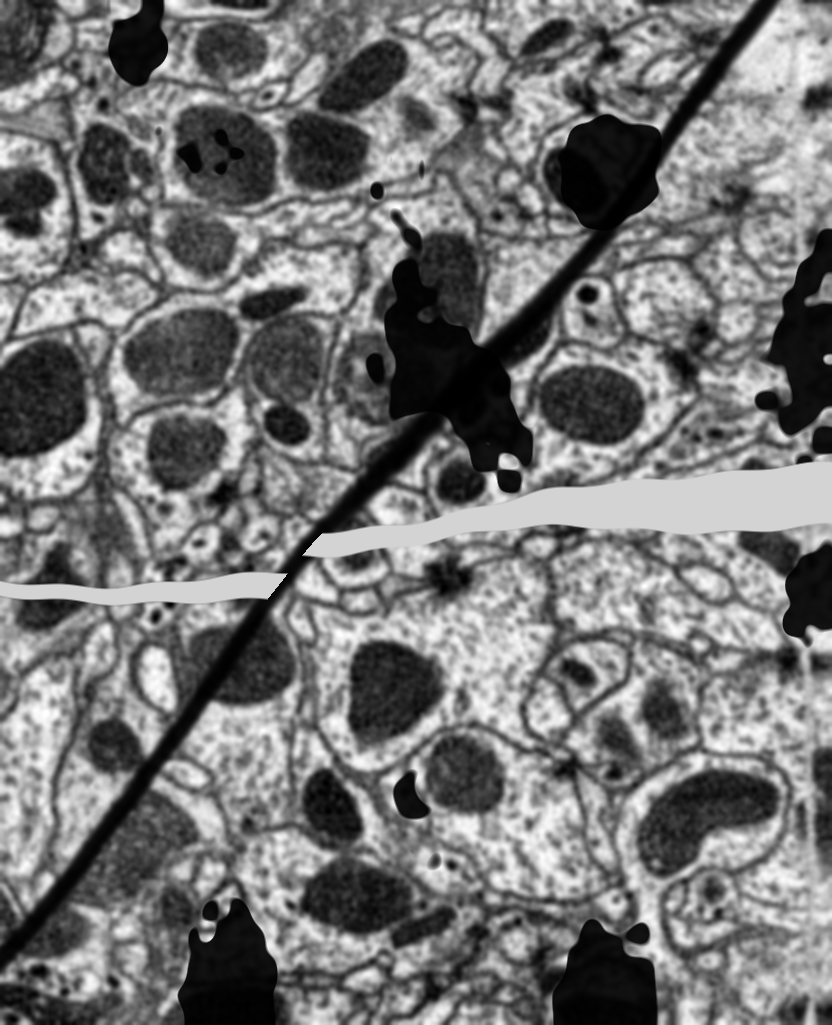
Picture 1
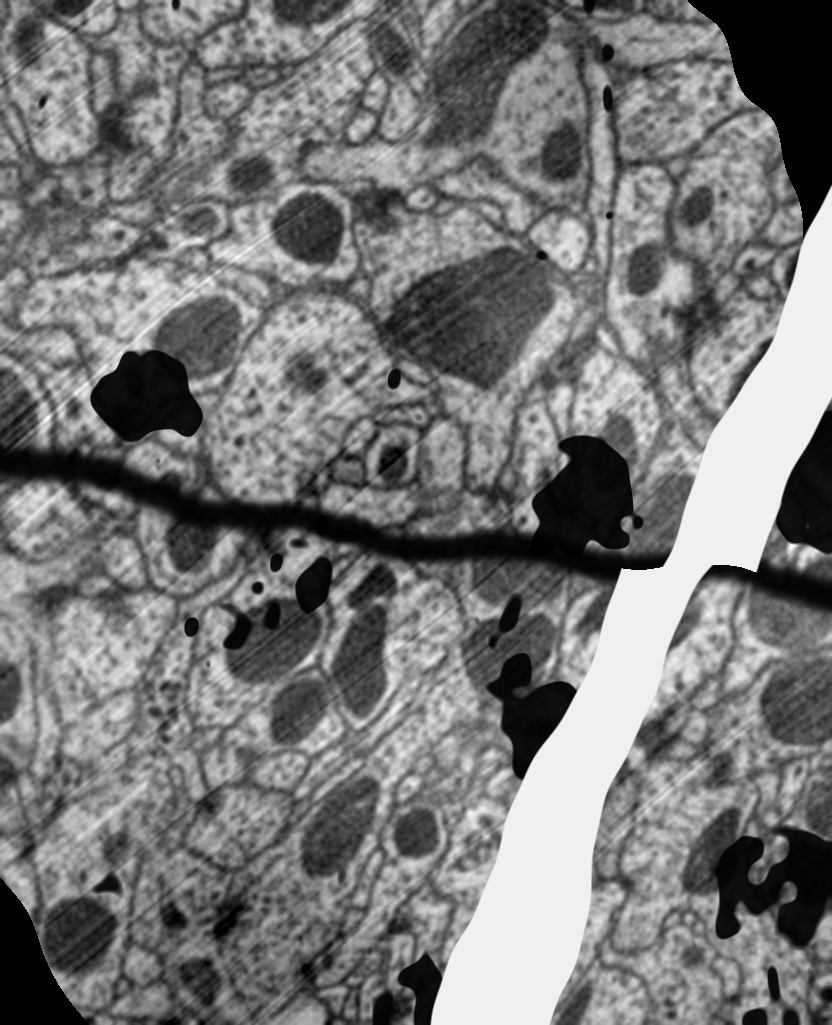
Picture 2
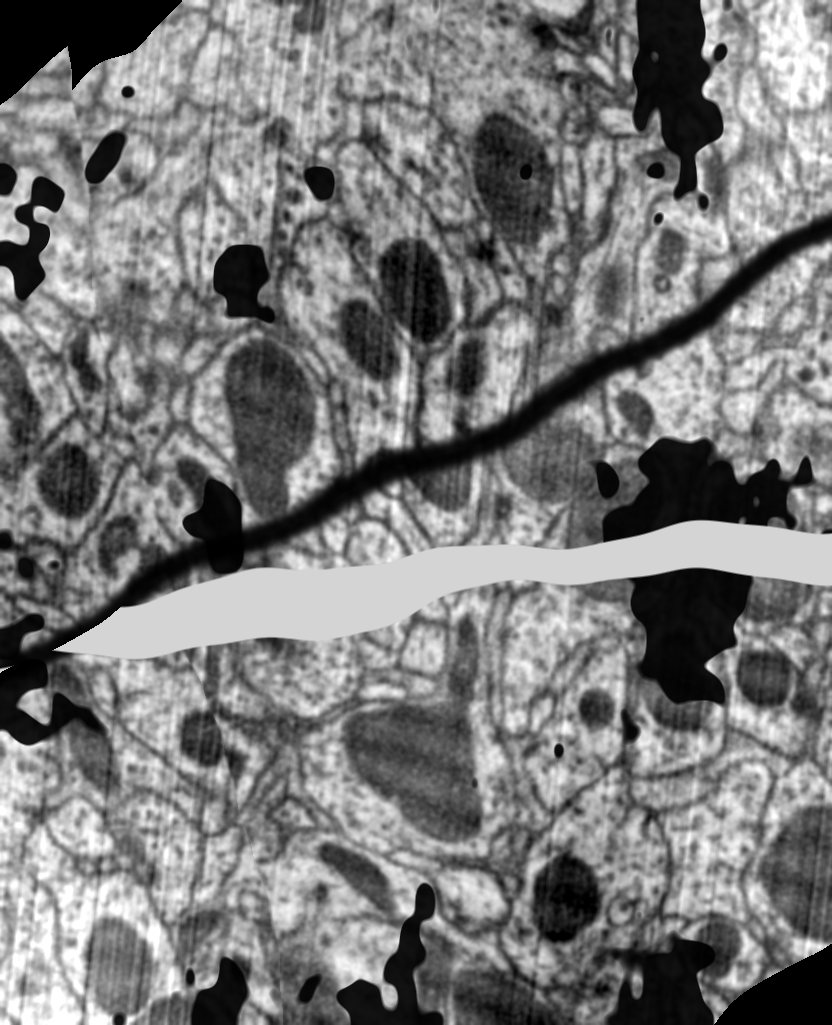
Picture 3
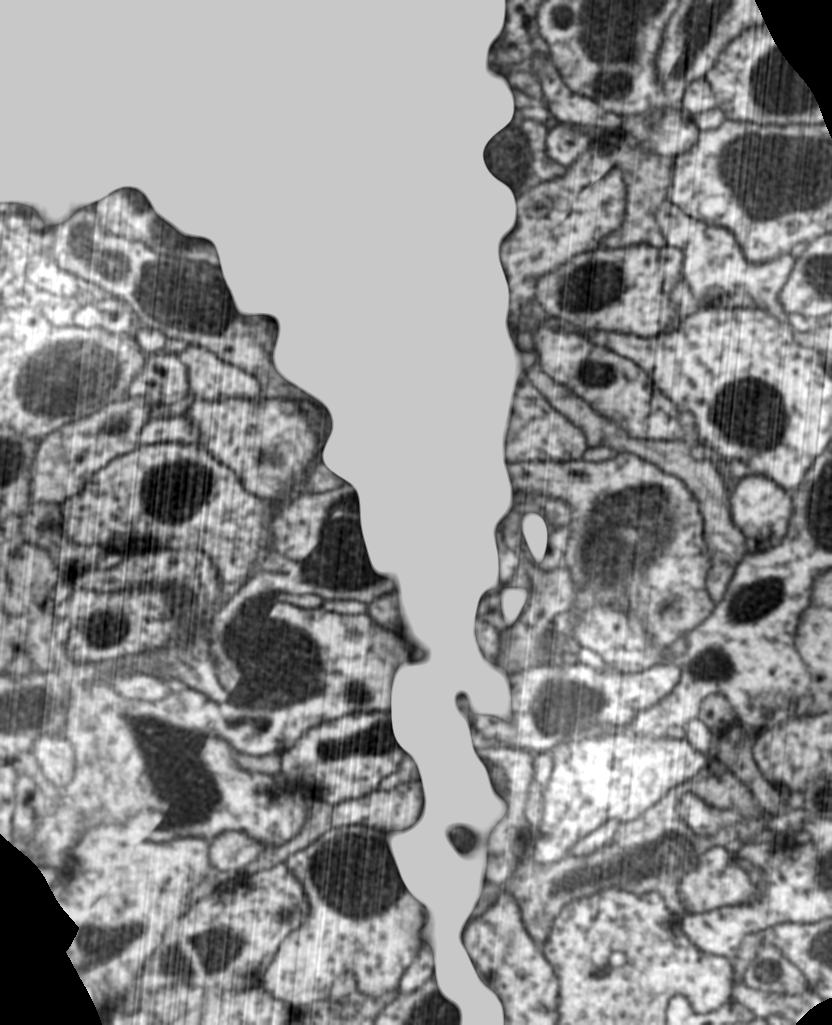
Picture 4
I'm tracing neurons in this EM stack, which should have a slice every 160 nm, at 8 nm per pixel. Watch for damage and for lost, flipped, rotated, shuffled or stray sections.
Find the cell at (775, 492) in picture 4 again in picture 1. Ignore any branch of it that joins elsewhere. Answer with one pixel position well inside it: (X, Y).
(155, 681)

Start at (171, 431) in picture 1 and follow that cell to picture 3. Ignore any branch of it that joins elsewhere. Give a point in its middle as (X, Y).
(587, 735)

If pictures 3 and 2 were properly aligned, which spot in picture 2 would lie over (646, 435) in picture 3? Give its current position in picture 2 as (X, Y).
(592, 616)

